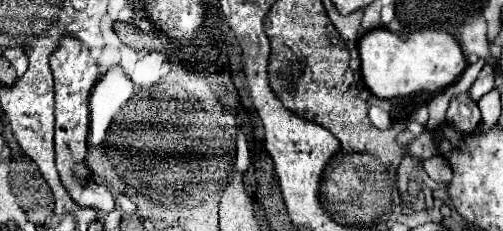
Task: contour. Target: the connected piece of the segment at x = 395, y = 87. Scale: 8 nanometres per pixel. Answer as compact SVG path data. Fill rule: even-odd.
M373 28L359 40L361 74L377 98L409 96L413 92L441 92L453 86L465 70L465 54L455 40L445 30L417 30L409 38L399 38L387 28Z

